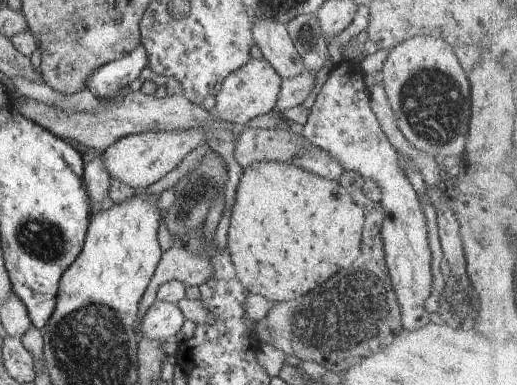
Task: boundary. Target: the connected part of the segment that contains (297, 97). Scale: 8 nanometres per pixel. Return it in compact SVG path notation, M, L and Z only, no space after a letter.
M308 70L295 78L283 80L276 109L283 112L285 109L298 107L298 105L304 103L306 97L314 89L316 73Z

